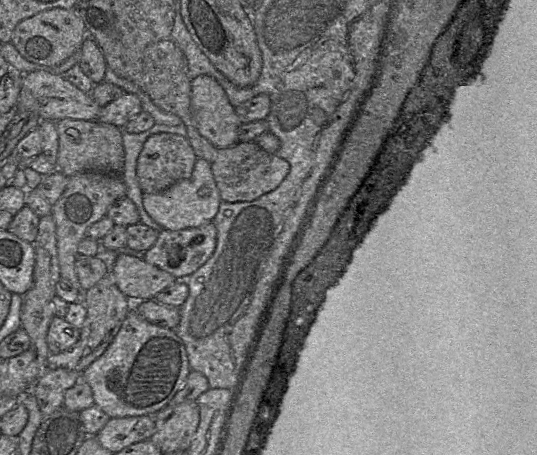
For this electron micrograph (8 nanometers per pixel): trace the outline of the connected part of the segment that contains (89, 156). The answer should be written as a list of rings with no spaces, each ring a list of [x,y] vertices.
[[[66,118],[56,122],[59,136],[56,167],[67,177],[81,172],[121,175],[124,171],[124,148],[121,128],[94,120]]]

